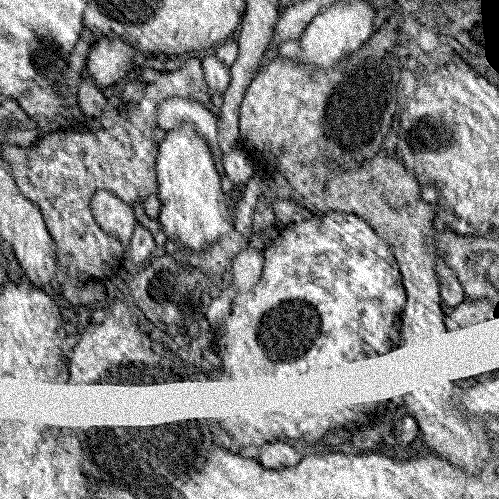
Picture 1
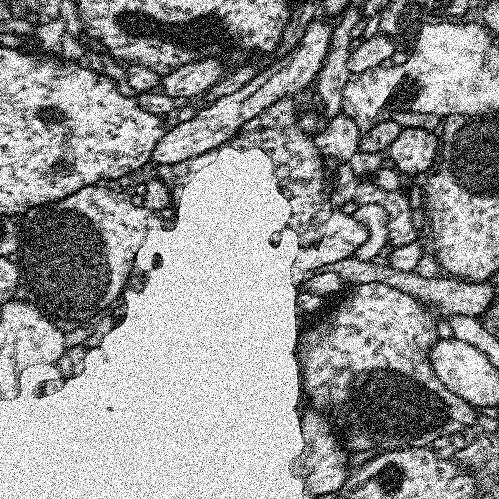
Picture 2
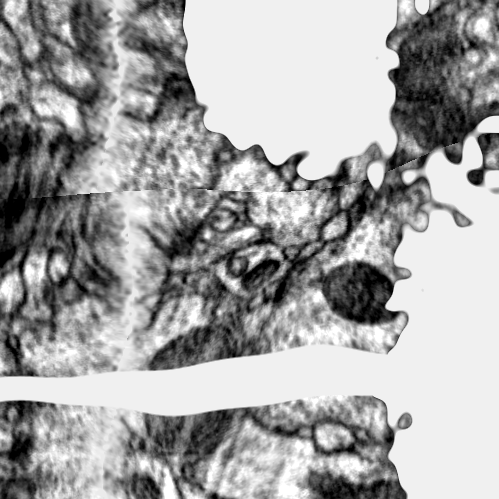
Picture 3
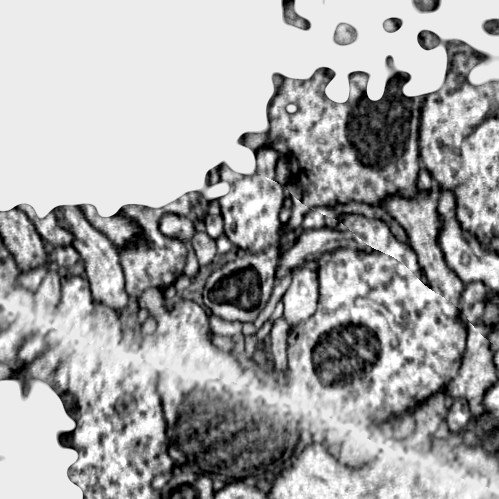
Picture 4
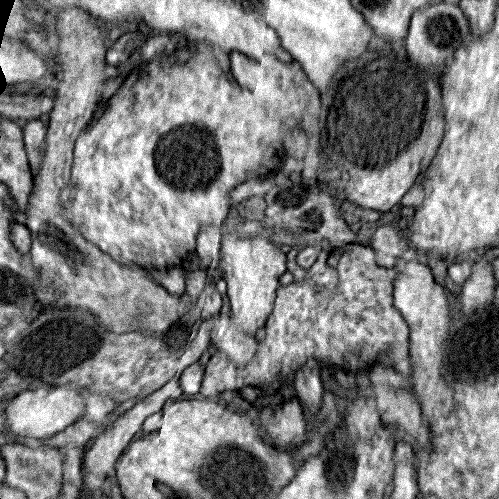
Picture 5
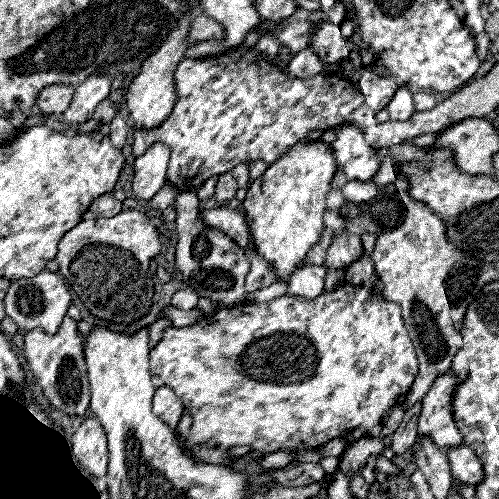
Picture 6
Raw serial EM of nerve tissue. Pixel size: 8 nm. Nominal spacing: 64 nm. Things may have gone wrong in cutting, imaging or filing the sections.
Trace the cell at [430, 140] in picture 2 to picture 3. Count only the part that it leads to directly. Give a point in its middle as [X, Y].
[140, 71]

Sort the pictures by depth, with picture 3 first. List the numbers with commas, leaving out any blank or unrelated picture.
3, 6, 5, 1, 2, 4

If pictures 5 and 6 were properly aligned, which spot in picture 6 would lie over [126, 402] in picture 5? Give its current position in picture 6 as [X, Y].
[444, 141]

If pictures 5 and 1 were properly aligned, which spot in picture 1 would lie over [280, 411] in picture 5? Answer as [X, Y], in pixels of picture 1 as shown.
[114, 73]

